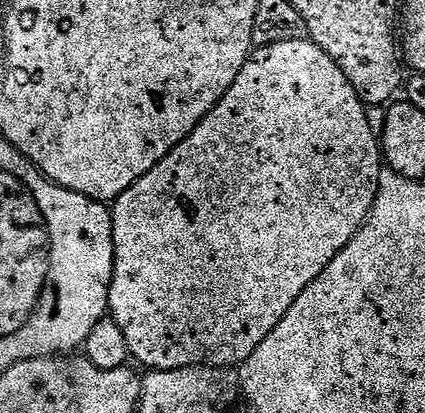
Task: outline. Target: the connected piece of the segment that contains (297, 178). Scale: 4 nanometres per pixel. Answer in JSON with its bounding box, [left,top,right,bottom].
[109,39,383,370]

